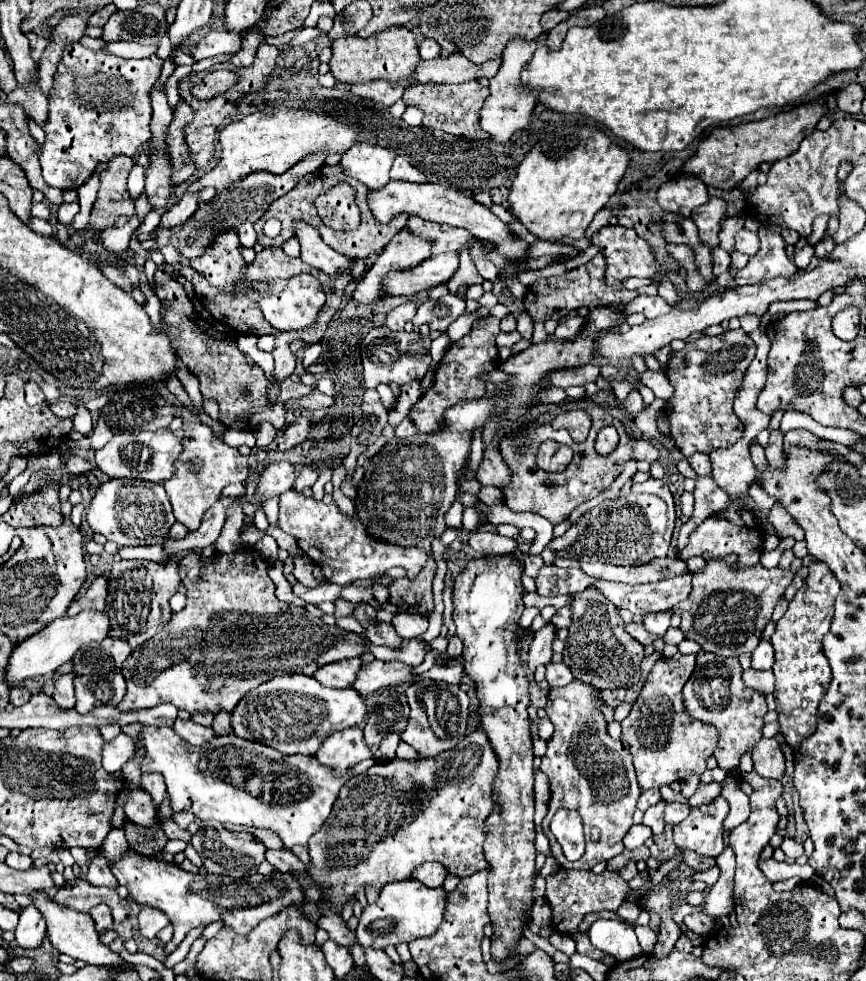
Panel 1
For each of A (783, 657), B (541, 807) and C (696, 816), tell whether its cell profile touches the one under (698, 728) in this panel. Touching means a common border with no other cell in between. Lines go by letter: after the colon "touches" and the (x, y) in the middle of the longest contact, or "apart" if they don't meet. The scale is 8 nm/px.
A: apart
B: apart
C: apart

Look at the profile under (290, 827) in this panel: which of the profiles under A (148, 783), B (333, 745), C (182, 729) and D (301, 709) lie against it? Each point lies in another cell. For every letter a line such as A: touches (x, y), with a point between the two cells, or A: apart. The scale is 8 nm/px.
A: touches (162, 778)
B: touches (327, 768)
C: touches (191, 743)
D: touches (270, 747)

